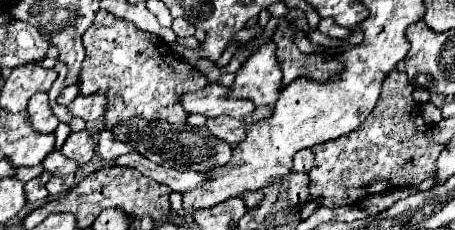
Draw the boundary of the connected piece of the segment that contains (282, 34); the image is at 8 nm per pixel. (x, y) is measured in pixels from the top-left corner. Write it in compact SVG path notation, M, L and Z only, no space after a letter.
M282 17L272 37L272 41L276 43L278 63L282 69L280 91L298 77L326 83L332 79L332 75L338 75L340 71L344 71L344 63L340 63L338 59L330 59L330 55L304 55L294 45L294 35L296 31L292 23Z

